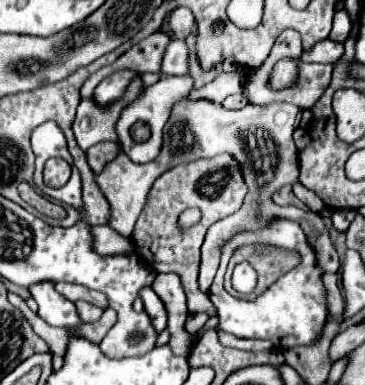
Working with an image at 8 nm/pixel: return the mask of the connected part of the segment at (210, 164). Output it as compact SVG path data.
M221 155L215 159L199 159L195 163L179 165L163 173L151 187L147 195L147 203L141 211L141 215L135 221L131 239L135 245L135 253L145 261L149 267L153 267L157 273L177 273L181 279L181 285L185 287L187 295L187 307L190 313L207 313L210 317L217 315L215 306L207 295L203 295L197 289L197 265L199 265L199 247L203 241L193 241L193 237L205 237L205 229L201 229L201 223L189 229L181 229L177 219L185 209L197 207L201 209L199 221L217 221L231 213L235 213L243 197L247 193L247 187L241 177L241 169L237 161L231 155Z

